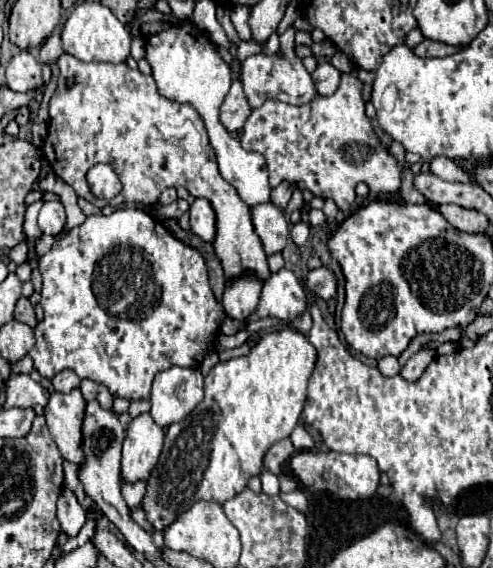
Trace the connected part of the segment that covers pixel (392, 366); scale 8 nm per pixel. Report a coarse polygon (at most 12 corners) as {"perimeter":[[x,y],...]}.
{"perimeter":[[396,356],[378,360],[378,368],[386,376],[400,372]]}

